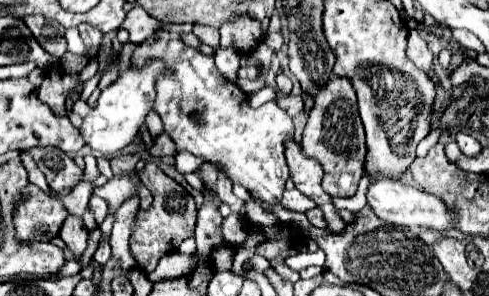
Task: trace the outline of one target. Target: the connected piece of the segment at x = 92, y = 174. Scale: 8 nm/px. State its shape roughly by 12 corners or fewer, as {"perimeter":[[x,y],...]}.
{"perimeter":[[84,157],[87,167],[81,181],[95,181],[99,177],[97,159]]}

